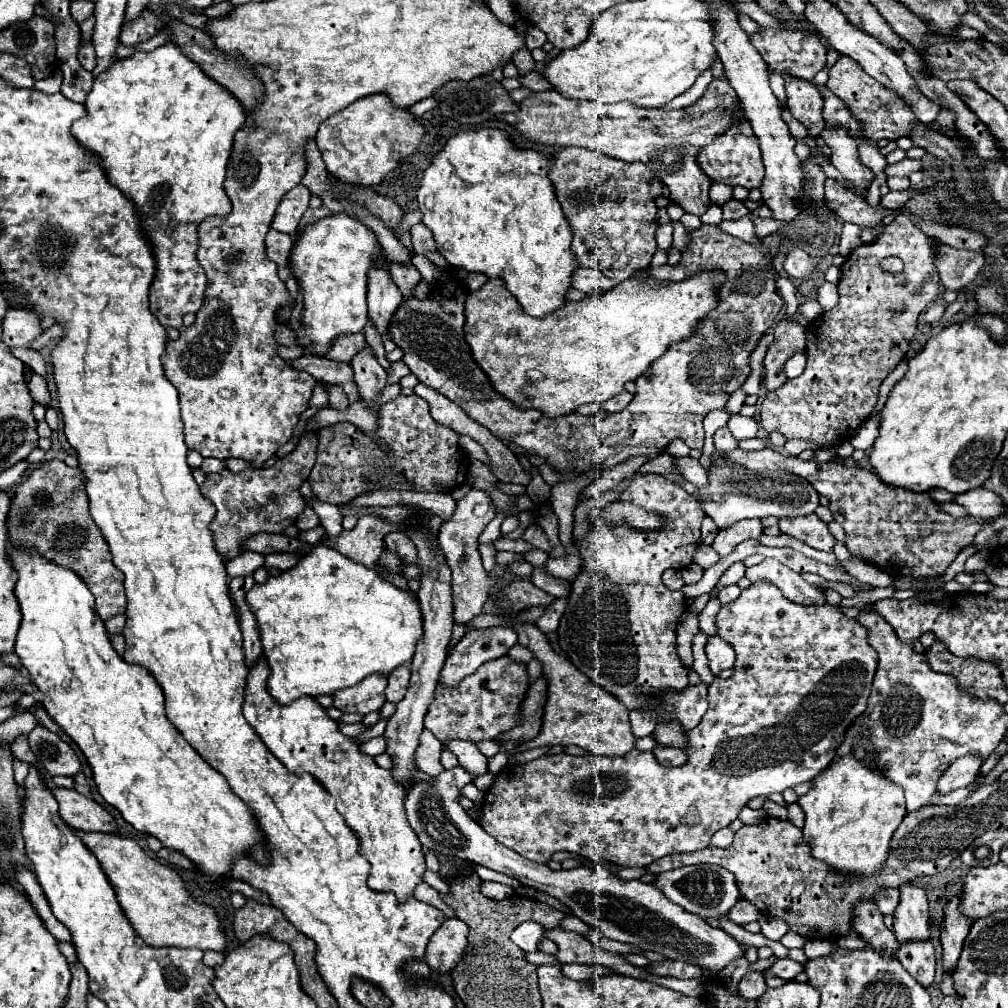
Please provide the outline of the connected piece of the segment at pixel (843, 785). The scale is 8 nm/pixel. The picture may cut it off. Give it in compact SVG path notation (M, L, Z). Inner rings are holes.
M840 758L816 780L814 790L798 798L804 810L804 842L816 860L840 872L846 880L874 876L890 856L890 840L906 816L900 786L878 778L868 766L854 758Z

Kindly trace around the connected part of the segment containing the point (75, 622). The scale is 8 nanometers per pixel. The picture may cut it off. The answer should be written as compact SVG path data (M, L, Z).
M12 546L8 552L12 568L18 572L14 594L20 602L22 624L16 636L14 652L28 670L30 680L44 694L42 706L50 718L78 744L94 772L94 782L102 798L120 810L126 822L136 830L162 840L166 848L180 850L202 872L204 882L216 882L230 874L230 862L240 854L252 854L258 862L268 862L268 852L262 848L262 834L250 808L232 794L226 778L202 760L198 752L170 724L164 706L164 694L152 674L130 664L116 654L104 622L94 608L94 596L86 582L34 550L34 546Z

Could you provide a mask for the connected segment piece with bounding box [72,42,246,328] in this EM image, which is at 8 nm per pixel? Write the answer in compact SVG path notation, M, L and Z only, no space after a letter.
M166 42L162 46L158 46L152 52L136 52L134 56L128 58L120 58L118 62L114 62L114 66L110 66L110 70L106 70L106 74L100 74L94 80L94 86L84 102L88 116L80 118L72 124L72 134L76 136L76 140L80 144L84 144L86 150L90 152L98 152L98 156L102 158L102 166L106 168L108 180L118 186L136 206L142 218L142 228L148 230L150 240L152 240L152 248L154 248L154 258L156 258L156 278L150 286L150 310L152 314L160 320L162 326L176 326L182 328L182 318L188 312L198 312L204 300L204 288L206 288L206 272L202 270L202 266L196 262L196 250L198 250L198 226L204 218L208 216L226 216L232 210L232 202L224 190L224 178L226 178L226 166L232 154L232 146L234 146L234 136L236 132L244 126L246 122L246 112L242 102L222 84L218 84L216 80L212 80L210 76L206 76L206 72L192 60L188 58L180 46L174 46L174 42Z

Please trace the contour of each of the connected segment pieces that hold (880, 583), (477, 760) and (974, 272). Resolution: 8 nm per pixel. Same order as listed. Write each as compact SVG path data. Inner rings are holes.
M850 560L850 562L846 562L844 568L846 568L846 572L848 572L850 576L854 576L856 580L860 580L860 582L868 582L868 584L872 584L874 587L887 587L893 583L893 578L889 574L882 572L876 566L860 564L858 560Z
M454 740L454 742L448 742L446 748L452 750L458 756L460 766L472 778L478 778L478 776L482 776L482 774L488 772L488 758L476 748L476 744L464 742L464 740Z
M940 242L936 244L938 244L936 268L940 272L944 288L956 292L962 290L978 276L978 270L984 266L984 254L970 250L956 250Z

